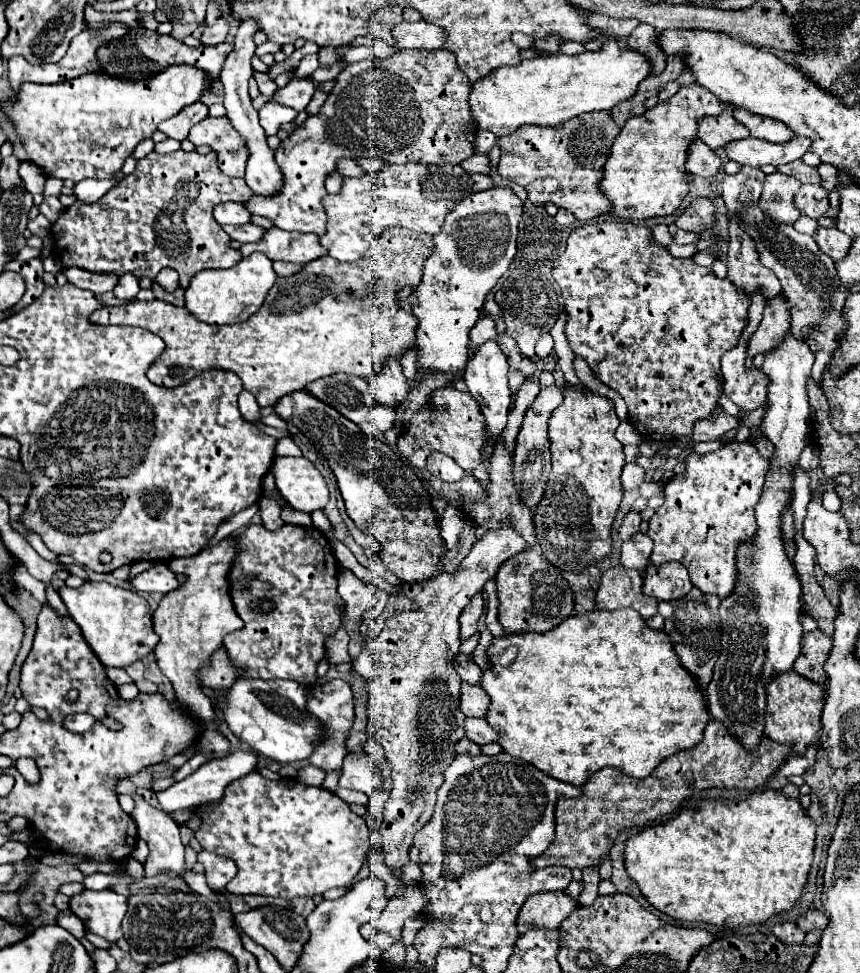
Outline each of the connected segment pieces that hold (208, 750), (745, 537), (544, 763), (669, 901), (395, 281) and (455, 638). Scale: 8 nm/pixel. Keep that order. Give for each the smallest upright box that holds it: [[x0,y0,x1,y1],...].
[[153,538,243,778],[647,440,769,600],[481,610,711,786],[625,790,815,926],[91,228,433,406],[367,520,525,868]]

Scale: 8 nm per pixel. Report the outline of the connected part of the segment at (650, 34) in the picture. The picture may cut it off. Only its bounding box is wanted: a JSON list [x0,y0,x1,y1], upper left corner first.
[619,24,667,76]

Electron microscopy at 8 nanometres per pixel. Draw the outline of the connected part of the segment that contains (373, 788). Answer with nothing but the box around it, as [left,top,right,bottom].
[339,754,381,796]

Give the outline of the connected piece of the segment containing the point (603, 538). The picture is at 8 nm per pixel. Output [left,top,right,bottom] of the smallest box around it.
[533,384,625,572]

